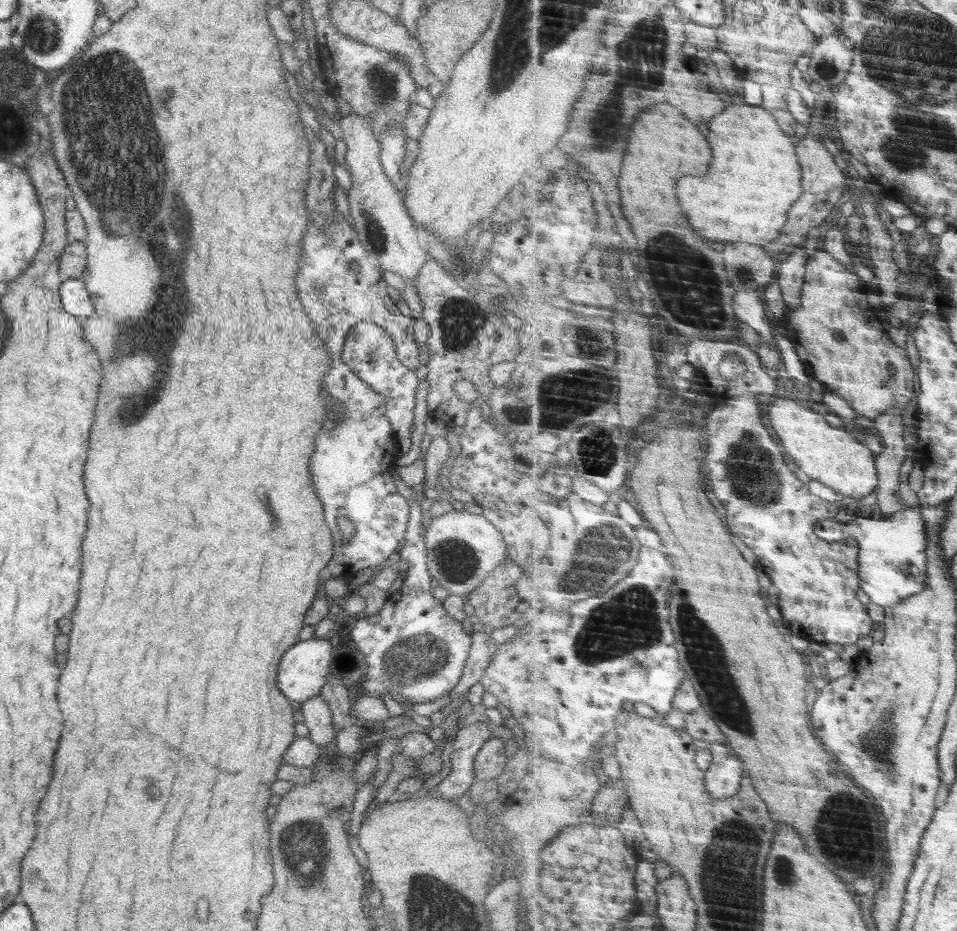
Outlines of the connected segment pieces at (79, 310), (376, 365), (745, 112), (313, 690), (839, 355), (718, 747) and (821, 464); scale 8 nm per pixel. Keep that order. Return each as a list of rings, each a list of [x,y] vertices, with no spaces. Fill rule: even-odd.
[[[63,278],[59,293],[63,308],[68,314],[83,321],[95,313],[94,304],[82,279]]]
[[[370,322],[358,323],[348,332],[341,357],[358,377],[368,383],[378,394],[384,396],[388,420],[397,435],[400,454],[406,454],[412,448],[410,426],[414,425],[414,407],[416,406],[414,398],[419,383],[416,371],[412,371],[398,360],[396,348],[389,334],[377,324]]]
[[[732,103],[726,112],[710,122],[710,142],[714,150],[718,148],[718,160],[704,178],[684,178],[680,182],[680,200],[688,210],[696,230],[710,240],[724,242],[750,242],[766,246],[782,236],[782,230],[788,222],[788,210],[804,196],[804,172],[801,160],[798,160],[796,139],[780,128],[779,119],[762,105],[741,105]]]
[[[314,637],[308,640],[299,640],[294,646],[288,648],[286,654],[280,660],[278,674],[276,674],[278,689],[290,700],[300,703],[312,698],[312,696],[318,696],[324,684],[328,682],[328,678],[332,675],[330,662],[334,642],[333,637]]]
[[[820,249],[811,256],[805,278],[803,305],[800,308],[788,308],[782,323],[805,365],[807,374],[814,380],[814,385],[822,389],[836,390],[836,393],[850,401],[858,414],[872,420],[890,410],[902,410],[904,414],[916,394],[918,368],[914,368],[914,364],[910,362],[906,349],[898,346],[886,334],[884,324],[870,324],[876,312],[868,300],[868,292],[864,292],[864,280],[852,272],[850,266],[834,258],[830,252]],[[890,364],[896,366],[898,373],[890,372]]]
[[[714,742],[711,749],[715,760],[706,771],[707,787],[716,799],[724,802],[742,788],[747,766],[732,746],[729,748],[723,743]]]
[[[791,391],[781,393],[781,398],[768,405],[770,424],[780,434],[781,441],[793,457],[792,462],[811,479],[831,486],[844,497],[858,500],[879,489],[877,456],[868,445],[851,434],[851,429],[832,426],[823,414],[797,402]]]

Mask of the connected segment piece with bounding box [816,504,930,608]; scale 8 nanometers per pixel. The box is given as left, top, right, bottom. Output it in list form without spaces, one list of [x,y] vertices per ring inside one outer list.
[[[923,504],[917,508],[907,511],[900,511],[894,516],[883,516],[881,519],[874,519],[871,516],[866,518],[858,518],[852,522],[838,522],[838,520],[820,521],[817,533],[820,538],[830,543],[841,543],[852,541],[860,544],[860,578],[864,578],[864,590],[870,594],[870,598],[874,602],[878,602],[881,606],[892,607],[901,604],[904,599],[910,598],[912,595],[920,594],[926,590],[926,581],[928,576],[928,542],[929,532],[927,531],[927,520],[924,518]]]

